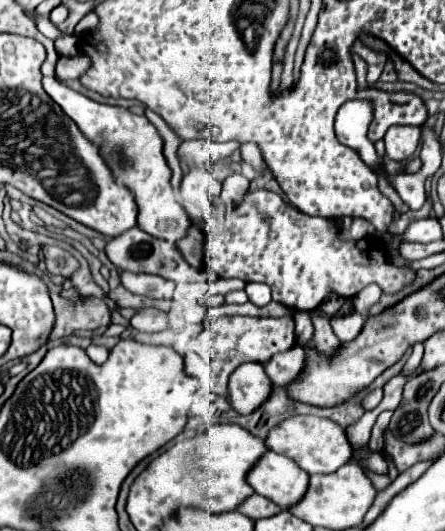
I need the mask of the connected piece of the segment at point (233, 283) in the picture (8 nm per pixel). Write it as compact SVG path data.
M219 278L215 282L215 292L217 294L227 294L227 292L233 292L233 290L243 290L243 288L245 288L245 282L235 280L235 278Z

